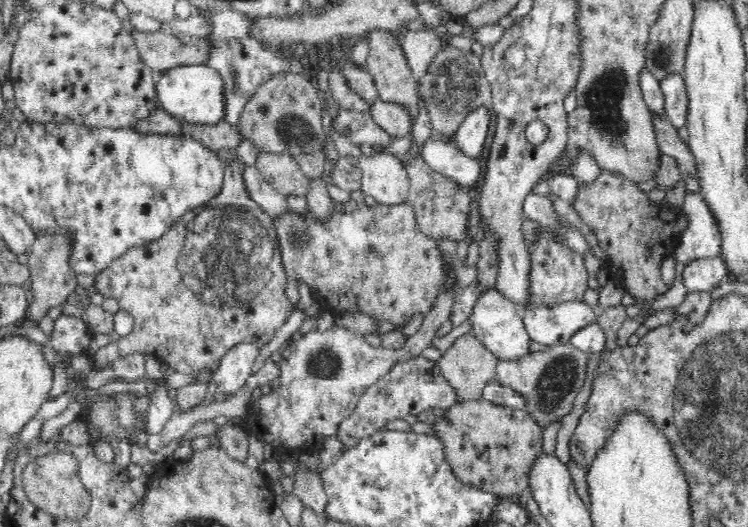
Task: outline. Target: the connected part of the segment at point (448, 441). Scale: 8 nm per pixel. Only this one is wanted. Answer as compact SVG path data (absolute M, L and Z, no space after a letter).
M482 398L456 401L446 409L444 418L436 418L433 439L441 444L445 453L444 462L452 475L461 483L483 491L490 491L498 498L521 494L528 486L528 468L532 458L543 452L543 428L529 415L526 409L503 407Z

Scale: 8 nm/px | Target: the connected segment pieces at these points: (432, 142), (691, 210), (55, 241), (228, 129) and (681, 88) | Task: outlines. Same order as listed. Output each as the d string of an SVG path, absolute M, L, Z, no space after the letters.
M427 139L422 146L422 158L436 172L456 179L466 188L474 186L482 174L479 159L470 159L460 153L450 139Z
M686 191L682 205L684 213L684 232L681 232L673 249L673 258L679 264L688 264L696 258L720 256L723 247L723 229L719 227L718 216L711 209L705 198L697 191Z
M38 229L27 255L31 269L31 294L33 302L29 304L29 320L39 324L54 306L66 303L68 296L77 286L77 273L71 266L71 254L75 251L74 232L51 232L51 229Z
M223 118L220 122L212 125L189 123L185 120L178 121L181 128L181 134L183 134L184 137L191 137L214 152L220 149L235 151L243 141L238 129L225 122L225 119Z
M668 75L660 81L664 95L666 115L677 129L687 126L689 100L683 75Z

